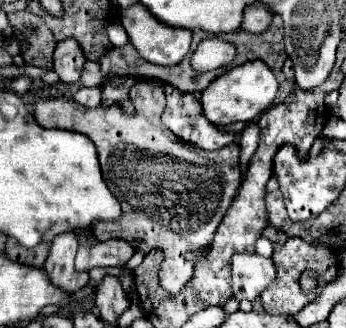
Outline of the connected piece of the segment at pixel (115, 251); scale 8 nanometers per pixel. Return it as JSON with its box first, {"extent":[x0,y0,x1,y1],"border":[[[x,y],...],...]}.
{"extent":[76,240,134,270],"border":[[[110,240],[110,242],[96,242],[92,246],[80,246],[76,256],[76,268],[86,270],[94,266],[124,266],[134,248],[126,244],[126,240]]]}

